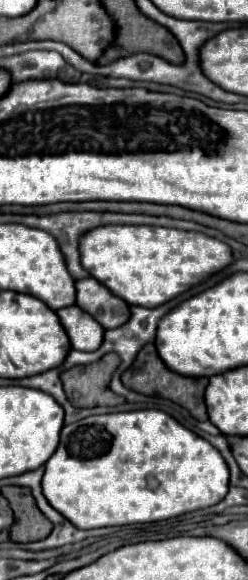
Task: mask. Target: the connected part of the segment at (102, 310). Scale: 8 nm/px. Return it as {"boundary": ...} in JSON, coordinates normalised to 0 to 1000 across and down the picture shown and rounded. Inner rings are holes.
{"boundary":[[[375,478],[310,484],[310,526],[375,543],[423,567],[488,564],[528,547],[520,526]],[[464,533],[480,533],[488,543],[464,543]]]}

